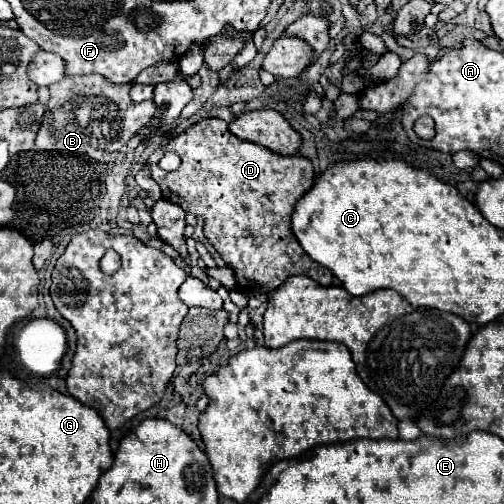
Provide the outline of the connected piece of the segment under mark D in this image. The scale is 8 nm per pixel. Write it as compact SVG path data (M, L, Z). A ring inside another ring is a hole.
M209 117L173 137L171 145L155 149L145 165L149 165L151 177L159 183L163 199L181 205L185 211L193 215L203 217L205 237L215 247L215 251L225 259L225 263L235 271L237 289L243 295L253 297L271 293L273 289L283 285L289 275L307 275L321 285L329 285L329 281L333 279L333 275L327 269L323 269L303 251L303 247L291 231L293 209L297 201L303 197L303 193L307 193L315 183L315 171L309 159L297 155L283 157L255 143L241 141L239 137L229 133L229 127L223 119ZM167 151L173 151L181 157L181 165L177 171L165 171L159 167L159 159Z

